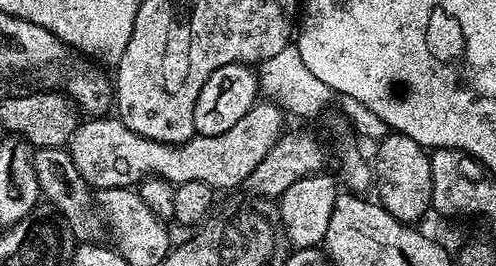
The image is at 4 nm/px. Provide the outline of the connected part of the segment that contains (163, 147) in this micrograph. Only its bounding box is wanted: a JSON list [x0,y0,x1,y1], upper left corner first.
[66,100,286,192]

